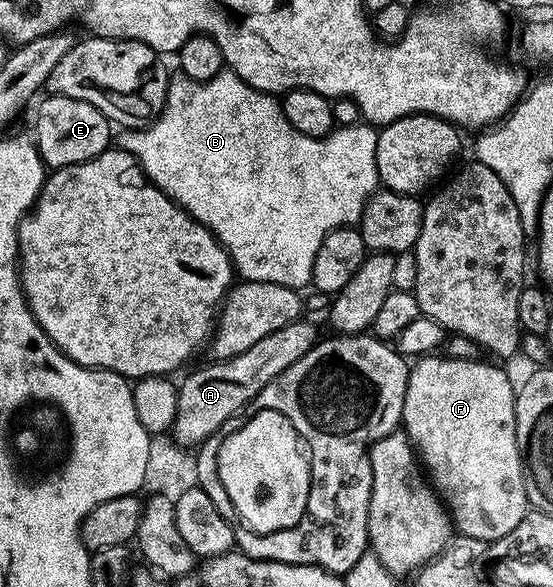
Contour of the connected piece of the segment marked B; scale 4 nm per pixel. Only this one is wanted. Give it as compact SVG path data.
M224 71L213 75L213 79L208 81L194 81L182 75L175 75L167 82L167 98L159 116L145 129L128 129L120 132L120 137L119 134L117 137L117 145L118 148L137 159L148 181L154 183L165 195L169 195L169 199L177 202L190 217L197 219L197 223L204 225L222 243L223 250L231 256L234 272L242 280L277 283L281 287L303 291L311 285L313 259L317 259L317 251L321 251L321 243L325 243L325 235L329 235L335 229L358 226L363 219L367 200L381 185L376 162L378 132L370 124L358 124L347 125L344 129L336 127L324 137L301 135L301 131L297 131L297 127L293 127L293 123L285 119L283 106L278 96L254 89L236 73Z

